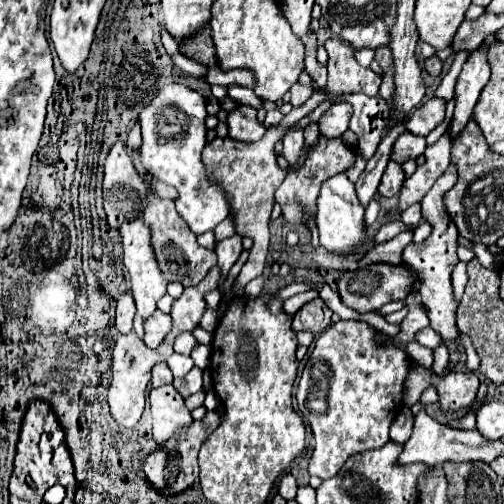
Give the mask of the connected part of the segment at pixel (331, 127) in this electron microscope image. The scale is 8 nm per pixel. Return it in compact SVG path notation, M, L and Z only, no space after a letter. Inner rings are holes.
M336 103L332 105L318 121L320 133L326 137L342 137L342 133L348 129L348 123L352 119L352 105L350 103Z

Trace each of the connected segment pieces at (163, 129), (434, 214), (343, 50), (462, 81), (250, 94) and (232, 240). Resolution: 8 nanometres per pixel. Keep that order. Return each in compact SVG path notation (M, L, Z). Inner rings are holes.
M166 85L150 105L144 107L140 113L140 125L142 125L142 147L140 147L140 161L148 175L152 175L154 181L164 181L178 191L176 209L184 217L184 221L190 225L190 229L196 235L202 235L206 231L216 229L218 223L222 223L230 215L230 203L226 197L226 191L218 187L216 181L210 179L208 169L202 161L202 151L206 141L206 99L186 87L186 85ZM190 135L190 143L178 143L184 137Z
M448 167L448 171L434 183L434 187L422 199L422 215L428 219L428 223L432 223L432 235L422 243L410 243L402 253L402 259L420 277L418 293L422 297L422 303L428 307L430 327L434 331L438 331L444 337L444 345L450 347L450 365L448 365L448 369L452 365L456 365L456 361L458 361L458 353L456 353L456 345L454 345L454 339L458 337L458 327L456 327L456 307L458 307L458 303L454 301L452 283L450 283L450 273L452 273L454 265L458 263L458 257L456 257L458 231L456 231L456 225L450 223L450 217L448 217L448 213L444 209L442 197L454 183L456 183L456 167Z
M338 39L326 41L328 51L328 83L326 88L319 88L298 109L292 109L288 113L288 123L292 119L300 121L302 117L310 114L320 103L330 95L340 93L366 93L366 95L378 95L382 77L376 75L372 69L358 65L354 59L354 49Z
M492 33L488 39L482 41L482 45L478 49L474 49L468 57L468 61L464 63L464 69L458 77L456 83L456 109L454 109L454 119L452 119L452 127L450 127L450 135L458 135L464 125L468 123L468 119L472 117L472 109L478 103L480 91L484 89L484 85L490 79L490 67L488 67L488 47L492 43L498 43L496 35Z
M239 85L228 86L228 96L235 102L250 105L255 109L262 107L262 101L255 95L253 90L240 87Z
M234 235L228 239L222 239L216 243L216 255L218 255L218 265L222 271L222 279L220 283L226 279L228 269L234 265L234 261L240 257L242 253L242 235Z

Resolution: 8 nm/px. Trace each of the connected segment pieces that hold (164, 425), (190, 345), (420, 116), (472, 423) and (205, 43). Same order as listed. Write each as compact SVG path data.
M164 385L150 391L152 405L152 423L154 423L154 439L158 445L164 445L172 435L184 431L184 427L192 425L192 415L184 405L184 399L176 395L174 385Z
M182 333L174 341L174 351L192 351L196 345L198 345L198 341L192 333Z
M432 97L428 103L420 105L408 119L406 129L410 129L416 135L428 135L434 127L438 127L444 121L446 115L446 103L444 99Z
M468 414L460 419L450 421L448 425L460 430L473 430L476 429L476 417L474 414Z
M204 27L194 37L182 41L180 49L186 57L190 57L206 67L216 67L216 49L214 49L214 43L210 37L210 27Z

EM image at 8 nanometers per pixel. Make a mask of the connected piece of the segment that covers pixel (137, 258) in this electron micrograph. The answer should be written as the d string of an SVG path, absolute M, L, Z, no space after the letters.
M136 217L130 223L124 223L120 227L120 233L122 233L122 243L124 243L124 265L132 279L132 297L134 297L136 309L138 309L136 317L134 317L134 333L138 337L144 337L144 319L148 319L148 315L152 315L158 309L156 303L166 295L168 281L164 279L162 271L158 269L158 263L156 263L152 247L150 247L150 229L144 225L142 217Z

